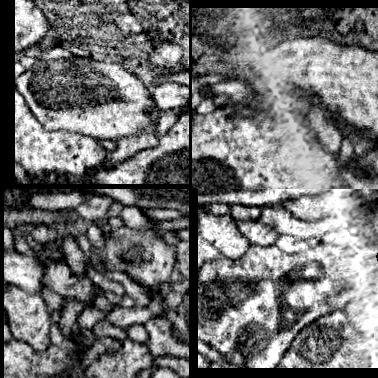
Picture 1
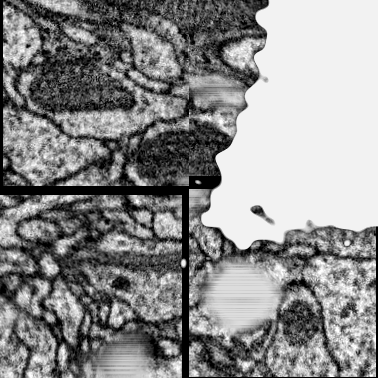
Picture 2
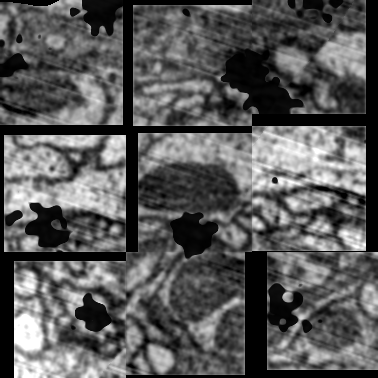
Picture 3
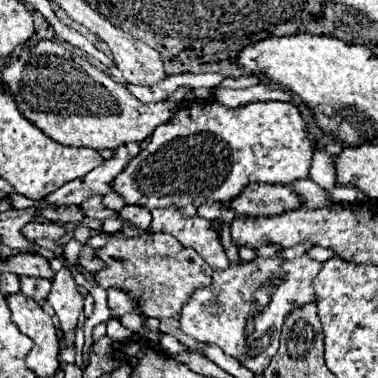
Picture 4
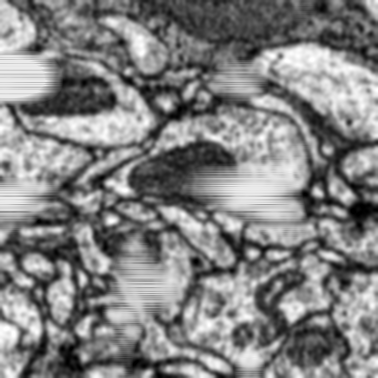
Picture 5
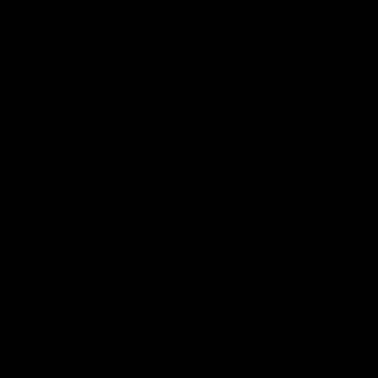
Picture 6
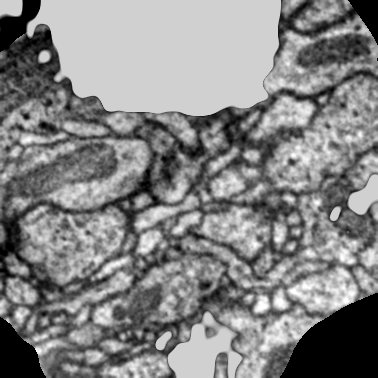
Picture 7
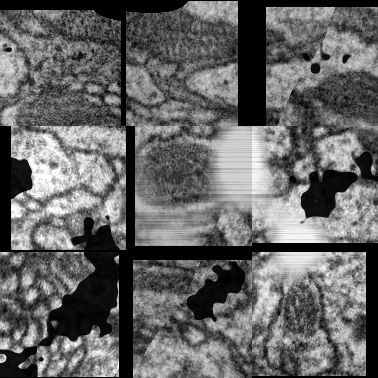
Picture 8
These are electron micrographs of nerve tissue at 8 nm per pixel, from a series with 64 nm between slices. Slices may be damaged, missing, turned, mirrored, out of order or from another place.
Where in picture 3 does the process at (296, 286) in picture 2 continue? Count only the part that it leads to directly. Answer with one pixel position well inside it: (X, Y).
(341, 333)

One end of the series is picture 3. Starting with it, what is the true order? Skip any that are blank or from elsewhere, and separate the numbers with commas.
3, 1, 5, 4, 2, 8, 7

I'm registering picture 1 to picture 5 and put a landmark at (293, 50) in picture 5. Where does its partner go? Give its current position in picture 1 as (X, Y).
(298, 44)

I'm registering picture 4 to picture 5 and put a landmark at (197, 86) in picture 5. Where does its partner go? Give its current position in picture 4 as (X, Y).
(193, 83)

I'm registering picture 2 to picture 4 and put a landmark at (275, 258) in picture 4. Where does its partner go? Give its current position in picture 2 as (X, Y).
(267, 247)

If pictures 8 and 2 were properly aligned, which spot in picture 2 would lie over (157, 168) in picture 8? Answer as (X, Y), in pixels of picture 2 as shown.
(162, 154)

